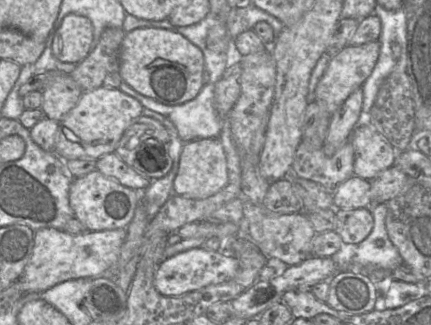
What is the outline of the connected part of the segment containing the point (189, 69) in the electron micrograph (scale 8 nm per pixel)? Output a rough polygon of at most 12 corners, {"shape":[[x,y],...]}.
{"shape":[[159,28],[125,34],[120,75],[164,105],[209,83],[202,51]]}

